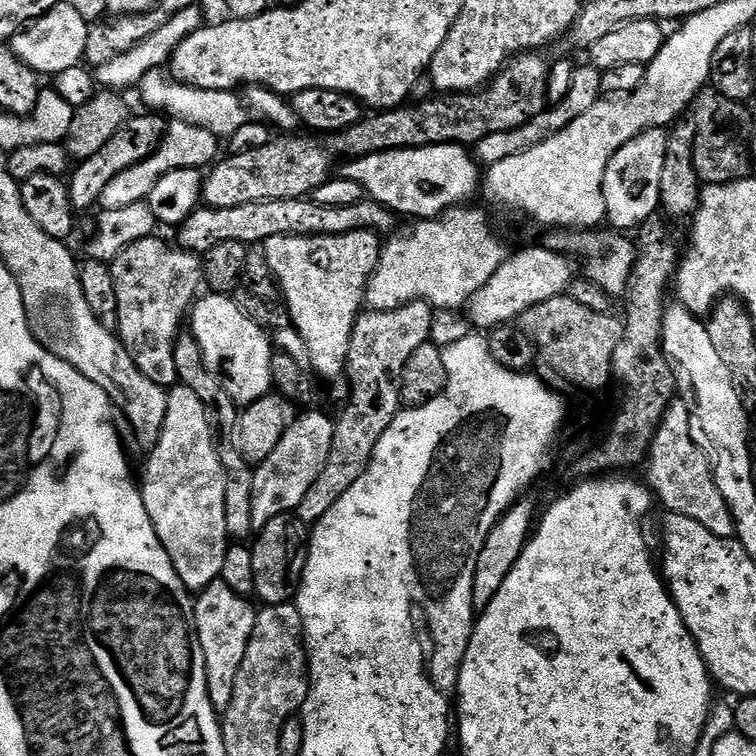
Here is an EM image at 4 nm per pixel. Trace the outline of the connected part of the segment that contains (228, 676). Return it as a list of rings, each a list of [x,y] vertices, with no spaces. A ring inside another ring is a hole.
[[[215,580],[210,582],[210,586],[206,586],[195,597],[192,609],[194,610],[194,622],[196,623],[196,633],[198,634],[198,642],[202,646],[202,658],[206,662],[206,690],[210,694],[210,702],[216,707],[217,713],[222,714],[230,706],[230,698],[234,698],[234,682],[238,679],[238,670],[242,667],[242,658],[246,658],[246,646],[250,646],[250,634],[254,634],[254,622],[258,611],[257,605],[252,605],[253,601],[247,596],[239,596],[234,590],[230,590],[230,586],[226,586],[224,580]]]

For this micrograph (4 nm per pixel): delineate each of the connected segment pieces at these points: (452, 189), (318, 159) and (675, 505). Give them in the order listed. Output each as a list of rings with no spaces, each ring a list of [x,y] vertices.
[[[435,144],[425,148],[403,148],[375,152],[347,161],[342,174],[350,182],[358,182],[371,199],[395,212],[397,217],[439,218],[449,208],[458,208],[482,188],[482,168],[473,153],[462,144]]]
[[[284,134],[281,140],[276,140],[276,138],[269,139],[268,144],[266,146],[258,146],[258,150],[246,150],[245,152],[238,152],[235,154],[228,154],[228,157],[225,158],[224,161],[221,159],[219,162],[213,163],[211,165],[210,171],[212,173],[205,175],[202,180],[202,200],[207,207],[210,208],[224,208],[224,207],[234,207],[234,206],[242,206],[243,203],[262,203],[268,200],[278,200],[278,199],[300,199],[303,200],[305,198],[311,197],[313,193],[315,193],[317,188],[321,188],[325,182],[330,179],[333,175],[332,172],[332,156],[327,152],[326,149],[323,148],[322,145],[319,144],[319,139],[309,138],[307,135],[304,136],[288,136],[292,134]]]
[[[673,402],[664,411],[664,416],[656,430],[656,437],[652,439],[652,447],[648,449],[646,457],[647,468],[647,483],[658,497],[659,503],[661,500],[668,507],[667,511],[669,513],[685,516],[686,518],[694,518],[694,522],[702,522],[702,526],[706,526],[706,530],[710,530],[710,534],[714,534],[723,540],[730,540],[735,537],[736,527],[734,526],[734,518],[726,506],[726,498],[722,498],[722,494],[714,482],[712,463],[708,460],[708,455],[696,445],[692,437],[692,431],[690,430],[690,408],[687,403]]]

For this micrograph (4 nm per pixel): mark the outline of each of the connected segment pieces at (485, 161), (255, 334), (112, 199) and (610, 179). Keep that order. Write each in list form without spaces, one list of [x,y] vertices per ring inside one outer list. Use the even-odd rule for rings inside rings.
[[[591,66],[577,67],[570,90],[561,100],[537,112],[534,118],[530,118],[530,122],[526,122],[520,128],[502,130],[502,134],[486,134],[486,138],[482,138],[482,142],[474,146],[475,159],[481,165],[491,166],[494,162],[502,162],[502,158],[510,158],[514,154],[525,152],[527,148],[540,144],[555,132],[561,132],[570,121],[577,120],[579,116],[586,114],[586,110],[593,108],[597,100],[601,99],[601,75],[601,69]]]
[[[201,295],[190,309],[190,334],[200,344],[208,371],[220,377],[229,398],[237,406],[252,404],[273,391],[273,341],[269,333],[255,324],[231,295],[207,295]]]
[[[172,122],[169,125],[168,133],[165,136],[163,133],[162,139],[159,141],[155,151],[145,156],[143,160],[140,160],[134,166],[122,170],[122,174],[118,174],[118,178],[114,178],[109,182],[98,201],[99,207],[103,211],[122,210],[122,206],[134,206],[135,204],[147,201],[154,186],[166,173],[173,172],[179,168],[203,169],[217,159],[217,136],[188,124]]]
[[[651,128],[626,142],[610,158],[604,175],[604,197],[606,198],[606,220],[613,229],[639,229],[645,220],[657,215],[660,208],[662,186],[662,162],[668,141],[665,129]]]

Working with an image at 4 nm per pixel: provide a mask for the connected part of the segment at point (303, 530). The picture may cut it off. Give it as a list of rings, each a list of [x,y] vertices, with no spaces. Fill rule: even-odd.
[[[296,514],[273,518],[255,533],[250,544],[254,558],[255,595],[261,596],[265,605],[286,604],[295,597],[308,561],[309,539],[309,525],[300,521],[299,515]]]

